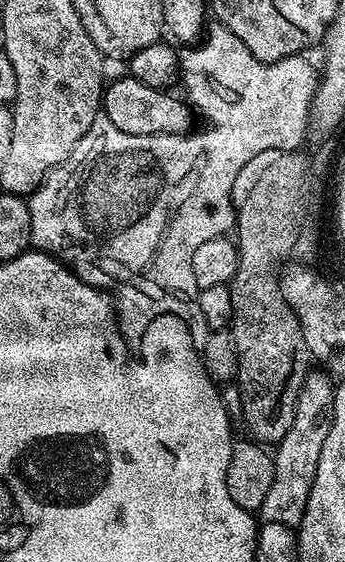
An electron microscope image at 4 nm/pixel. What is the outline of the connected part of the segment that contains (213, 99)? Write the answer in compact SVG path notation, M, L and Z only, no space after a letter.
M216 22L210 23L203 39L180 53L179 84L185 87L183 96L189 107L213 128L183 136L136 136L123 134L123 130L112 126L87 130L75 150L28 197L32 247L57 257L91 287L110 293L126 338L144 337L147 326L155 318L175 314L187 322L194 345L204 346L211 329L207 318L203 318L203 310L199 310L199 289L195 270L191 270L191 258L195 258L195 250L203 242L226 235L234 227L233 187L239 170L255 154L263 154L263 150L278 148L292 152L302 147L309 101L319 79L318 69L315 64L313 68L307 57L298 54L264 64L231 30Z

